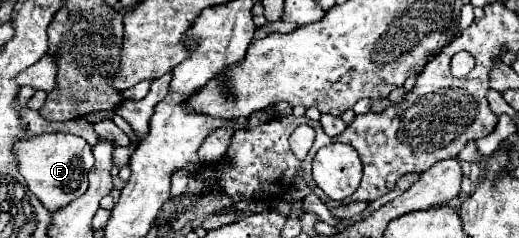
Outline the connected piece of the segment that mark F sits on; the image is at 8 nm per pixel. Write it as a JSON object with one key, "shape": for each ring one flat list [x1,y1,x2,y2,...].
{"shape":[[42,134,20,142,16,146,16,154,18,170,26,178,28,190,42,202,42,206,46,206,46,210,60,210,86,192,88,172,94,166,94,156,92,146,84,138,72,134]]}

